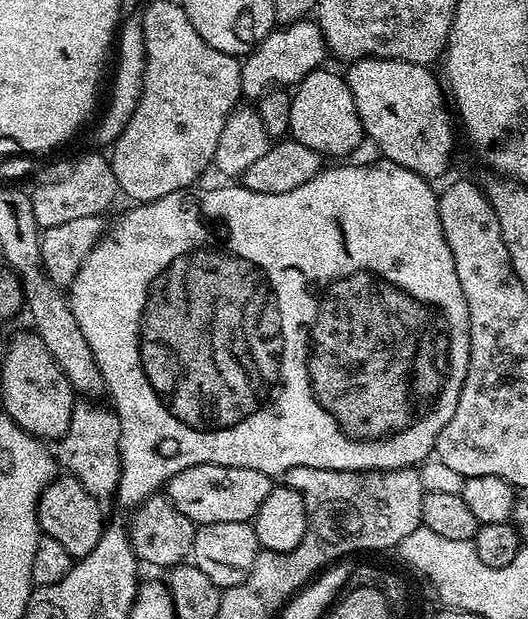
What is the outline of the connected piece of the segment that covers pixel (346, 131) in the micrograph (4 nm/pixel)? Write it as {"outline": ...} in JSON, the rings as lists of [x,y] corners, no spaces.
{"outline":[[[321,66],[316,68],[310,74],[306,74],[306,78],[302,78],[299,84],[295,85],[294,91],[291,93],[290,102],[290,122],[288,131],[290,133],[291,139],[302,142],[302,146],[310,146],[310,150],[314,150],[322,158],[328,158],[328,156],[340,156],[336,158],[348,158],[352,151],[359,146],[360,143],[365,143],[366,137],[364,134],[364,127],[362,122],[358,118],[358,106],[354,106],[354,94],[350,94],[350,86],[348,85],[347,79],[343,75],[340,76],[336,72],[331,72],[328,66]]]}

